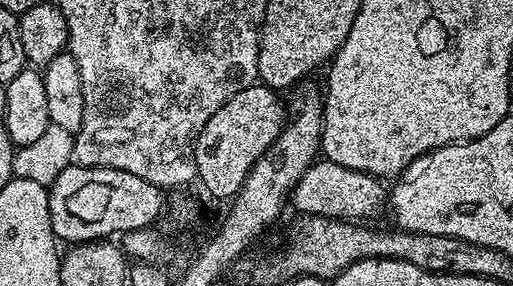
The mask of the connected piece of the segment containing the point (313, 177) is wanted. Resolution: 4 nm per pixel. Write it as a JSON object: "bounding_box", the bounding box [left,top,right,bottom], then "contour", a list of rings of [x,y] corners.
{"bounding_box":[290,159,390,223],"contour":[[[327,159],[317,160],[316,164],[311,165],[306,171],[306,175],[302,175],[302,179],[298,179],[298,183],[292,189],[290,198],[291,208],[297,209],[297,214],[307,215],[309,217],[333,217],[336,221],[351,221],[353,223],[371,222],[371,217],[376,217],[380,212],[385,212],[386,206],[390,201],[390,193],[386,188],[385,182],[379,177],[372,176],[371,173],[363,173],[362,171],[354,171],[350,167],[342,167],[338,163]]]}

